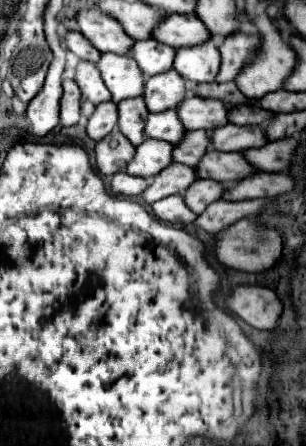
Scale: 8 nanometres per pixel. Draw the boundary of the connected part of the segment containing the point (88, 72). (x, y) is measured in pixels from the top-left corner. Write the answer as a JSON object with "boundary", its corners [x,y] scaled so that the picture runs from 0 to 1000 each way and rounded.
{"boundary":[[[258,139],[252,161],[245,161],[245,184],[258,188],[271,215],[284,224],[297,224],[304,233],[330,233],[330,229],[356,229],[363,211],[330,175],[330,161],[317,157],[310,143],[297,139]]]}

